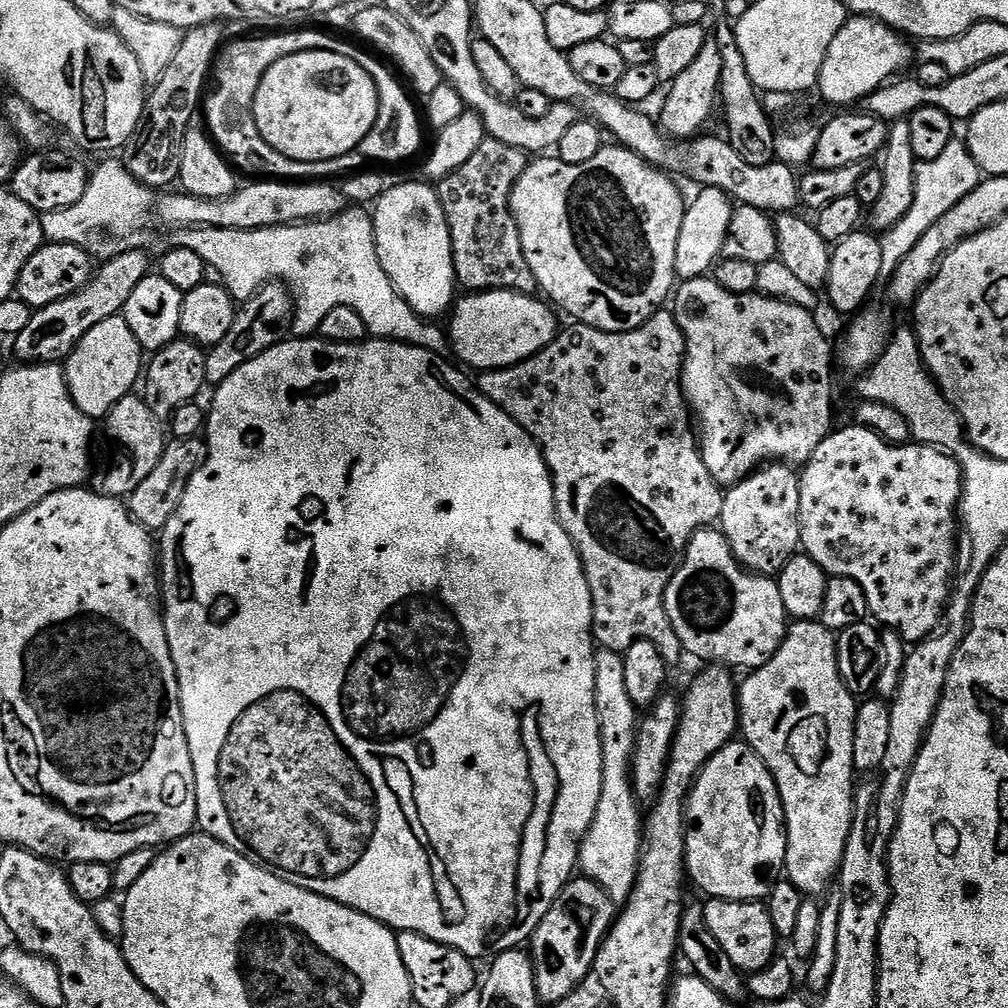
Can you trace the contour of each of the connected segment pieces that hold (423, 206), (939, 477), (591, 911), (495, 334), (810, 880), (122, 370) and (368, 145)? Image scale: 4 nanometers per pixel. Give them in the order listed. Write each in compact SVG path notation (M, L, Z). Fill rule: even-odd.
M431 183L424 184L396 184L389 186L376 200L372 212L372 225L378 258L382 262L382 270L394 282L398 294L406 298L408 305L420 316L425 318L440 318L453 307L458 296L458 281L454 254L452 253L452 239L446 222L446 214L440 205L439 191Z
M859 426L851 427L837 427L829 432L799 473L800 548L823 572L827 572L829 577L854 578L854 582L858 582L858 586L862 586L866 594L871 619L877 625L897 632L900 639L905 642L919 642L939 629L944 619L944 609L948 607L948 597L952 590L952 581L958 563L958 509L960 496L964 492L964 472L960 469L960 463L956 461L955 456L937 445L915 442L889 444L877 432Z
M573 878L564 885L550 910L546 910L542 922L533 930L530 941L534 982L541 1005L556 1005L582 983L613 919L613 901L608 899L608 893L595 880Z
M509 288L461 295L450 312L452 325L446 328L451 351L456 351L455 359L461 365L469 364L475 370L487 370L509 368L541 352L556 337L557 313L543 299L540 301L536 298L527 292L511 292Z
M797 620L784 633L779 650L770 662L749 671L738 688L739 731L770 770L784 807L788 849L784 859L786 879L808 898L820 898L829 891L828 879L840 871L846 842L852 829L854 803L854 718L857 697L845 686L836 657L837 633L816 620Z
M123 315L106 318L106 322L98 322L98 326L89 330L66 358L64 376L68 380L68 389L78 410L93 418L107 416L109 410L122 397L135 389L132 388L135 384L137 387L142 376L140 356L142 357L142 349L138 338L134 338Z
M366 58L360 60L362 70L366 70L366 74L370 74L370 78L374 78L376 83L378 118L374 122L370 134L366 134L366 138L360 143L358 151L365 161L381 160L384 164L396 164L399 160L410 159L419 150L422 116L417 105L416 108L412 105L413 97L410 95L409 89L403 83L400 85L396 81L397 73L383 59L380 60L367 60Z

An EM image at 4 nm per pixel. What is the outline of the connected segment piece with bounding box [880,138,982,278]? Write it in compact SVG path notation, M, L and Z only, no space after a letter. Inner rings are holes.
M954 138L942 154L933 160L921 160L916 165L914 174L914 200L910 202L910 208L899 222L892 225L880 236L882 246L882 272L881 277L890 278L902 258L918 244L922 234L930 228L946 210L953 208L970 190L980 185L982 173L978 162L968 152L967 143L963 139Z

